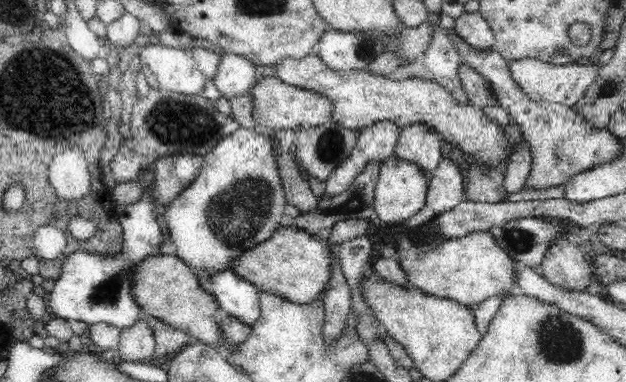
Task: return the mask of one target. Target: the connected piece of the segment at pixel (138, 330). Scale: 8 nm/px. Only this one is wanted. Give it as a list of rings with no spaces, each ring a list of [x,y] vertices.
[[[139,320],[130,328],[121,330],[118,340],[117,351],[121,363],[144,363],[144,360],[153,356],[155,340],[153,331],[145,320]]]

